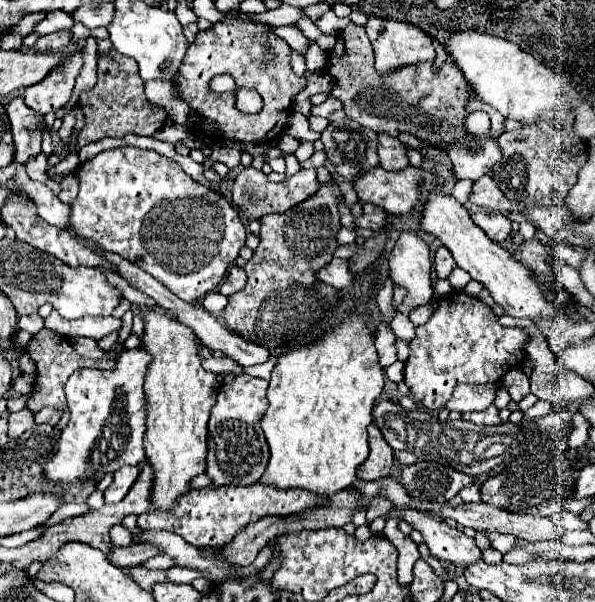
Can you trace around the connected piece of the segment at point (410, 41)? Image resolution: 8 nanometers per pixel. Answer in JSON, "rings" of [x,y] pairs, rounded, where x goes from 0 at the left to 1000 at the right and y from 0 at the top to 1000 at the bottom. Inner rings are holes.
{"rings":[[[622,27],[612,47],[615,47],[615,56],[618,56],[625,76],[629,76],[632,116],[639,120],[639,126],[649,126],[649,123],[655,123],[662,116],[672,116],[672,113],[682,113],[682,110],[726,103],[733,96],[726,63],[716,53],[709,53],[706,47],[699,47],[696,40]]]}

